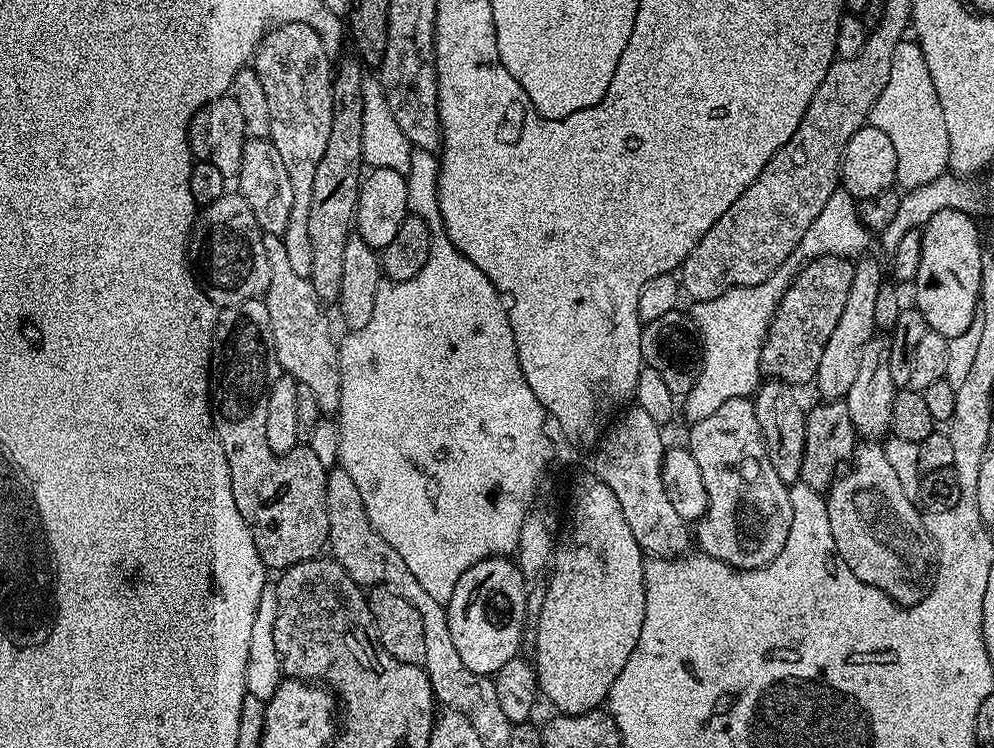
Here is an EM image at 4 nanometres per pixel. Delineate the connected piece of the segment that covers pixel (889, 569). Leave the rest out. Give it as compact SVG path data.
M857 443L856 454L850 461L850 467L833 480L826 499L830 534L836 543L836 552L859 580L882 590L895 604L901 606L911 606L926 598L932 588L934 565L938 560L936 545L925 517L920 517L919 510L912 505L913 497L904 489L902 482L898 482L898 474L894 474L894 466L890 466L879 443Z

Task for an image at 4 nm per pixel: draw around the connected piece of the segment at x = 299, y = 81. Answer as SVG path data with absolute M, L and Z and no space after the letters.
M278 24L268 29L260 40L259 46L254 53L254 71L258 74L258 82L262 82L262 91L266 94L266 106L270 108L270 130L268 140L272 149L276 151L276 158L286 170L290 180L290 186L294 192L294 198L298 202L306 202L312 193L314 186L314 170L318 170L318 162L322 162L322 154L326 152L326 141L330 138L330 122L332 121L332 77L334 75L334 64L328 61L329 49L324 47L319 34L310 26L305 24Z

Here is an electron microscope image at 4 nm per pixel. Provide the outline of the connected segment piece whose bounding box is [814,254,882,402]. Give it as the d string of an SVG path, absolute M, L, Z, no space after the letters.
M872 254L857 259L852 266L850 294L846 294L846 306L842 310L842 318L838 318L838 326L834 326L834 334L830 334L830 342L826 342L826 350L822 350L822 362L818 362L814 387L824 402L844 400L850 385L858 375L858 366L862 359L862 346L877 335L874 322L874 305L878 299L878 290L882 283L880 264Z

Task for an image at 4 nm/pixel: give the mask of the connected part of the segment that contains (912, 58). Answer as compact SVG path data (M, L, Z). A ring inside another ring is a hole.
M905 38L900 41L898 46L894 46L888 81L882 90L882 94L878 94L878 98L874 102L870 124L873 128L880 128L882 134L886 134L886 138L890 138L890 143L894 146L894 154L898 154L896 184L901 189L911 190L918 186L926 186L926 182L934 182L934 178L938 178L942 174L940 103L938 102L938 94L934 90L934 78L930 78L926 58L915 39Z

